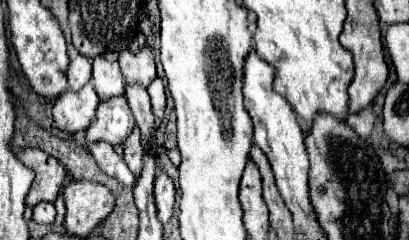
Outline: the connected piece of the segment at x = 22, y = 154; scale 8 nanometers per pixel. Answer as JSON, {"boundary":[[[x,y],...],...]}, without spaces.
{"boundary":[[[22,149],[16,153],[16,157],[34,171],[34,183],[26,195],[26,207],[34,207],[40,201],[54,203],[58,189],[70,179],[68,171],[48,153],[40,149]]]}

